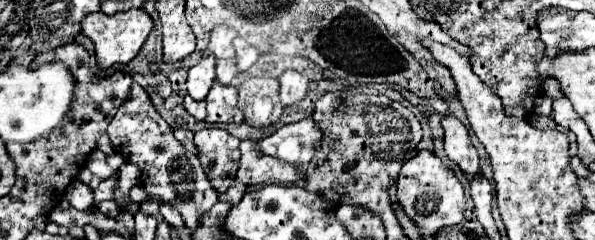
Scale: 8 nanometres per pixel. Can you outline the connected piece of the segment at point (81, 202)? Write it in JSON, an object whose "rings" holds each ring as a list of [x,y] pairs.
{"rings":[[[76,180],[68,186],[66,198],[76,210],[88,210],[94,206],[94,190],[80,180]]]}

